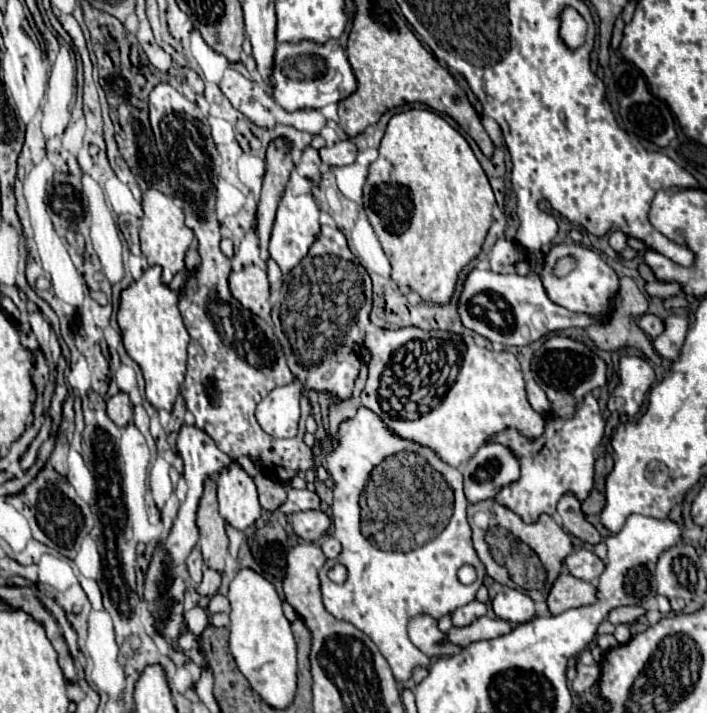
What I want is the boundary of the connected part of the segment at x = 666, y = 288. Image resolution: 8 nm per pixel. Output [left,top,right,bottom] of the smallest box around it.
[645,281,681,299]

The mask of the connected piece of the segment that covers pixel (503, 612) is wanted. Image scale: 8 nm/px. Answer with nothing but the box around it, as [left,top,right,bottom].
[491,588,535,626]

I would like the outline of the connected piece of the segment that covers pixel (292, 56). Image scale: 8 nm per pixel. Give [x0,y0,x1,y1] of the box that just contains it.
[273,40,357,112]

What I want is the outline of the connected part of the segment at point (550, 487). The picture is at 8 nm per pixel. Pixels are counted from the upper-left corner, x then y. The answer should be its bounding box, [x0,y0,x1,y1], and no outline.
[485,394,605,522]

